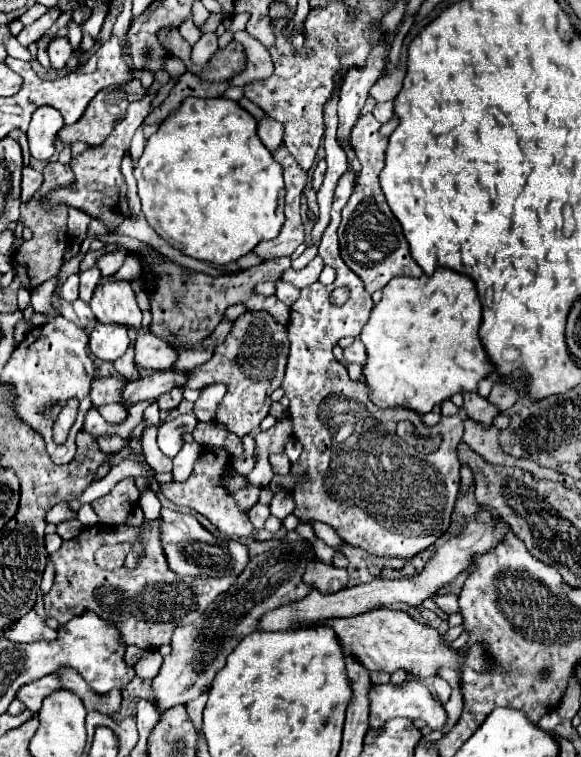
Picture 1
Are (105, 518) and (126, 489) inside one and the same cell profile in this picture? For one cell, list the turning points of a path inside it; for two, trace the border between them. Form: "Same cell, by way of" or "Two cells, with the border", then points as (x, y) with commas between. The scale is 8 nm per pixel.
Same cell, by way of (107, 502)

